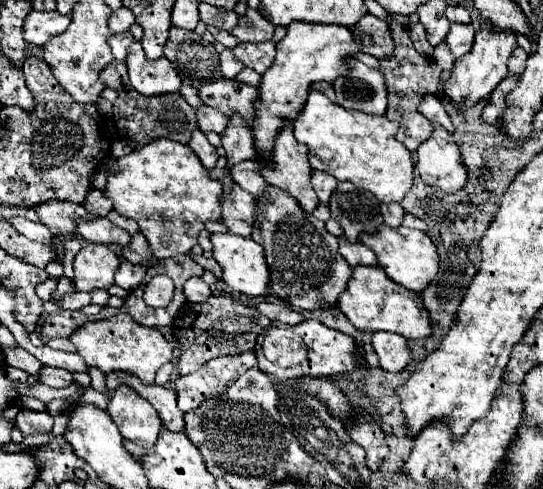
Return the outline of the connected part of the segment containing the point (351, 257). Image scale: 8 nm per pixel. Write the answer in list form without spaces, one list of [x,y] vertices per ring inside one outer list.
[[[339,237],[339,253],[345,257],[345,261],[351,267],[371,267],[371,265],[379,265],[375,253],[371,253],[371,249],[367,249],[363,243],[349,243],[345,237]]]

